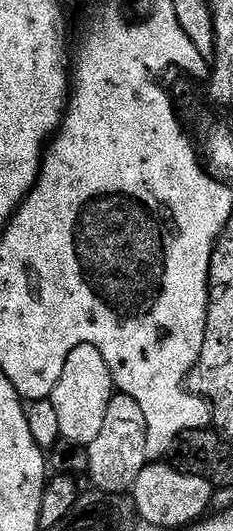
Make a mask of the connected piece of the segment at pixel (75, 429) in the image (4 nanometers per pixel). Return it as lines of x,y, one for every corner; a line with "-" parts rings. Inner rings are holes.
88,344
77,346
77,350
73,350
69,358
65,358
65,370
61,370
61,378
57,378
57,386
49,397
53,410
57,410
63,439
70,444
91,444
93,438
101,434
101,426
105,423
105,410
109,410
109,402
116,392
109,366
105,366
105,358
101,358
101,350

